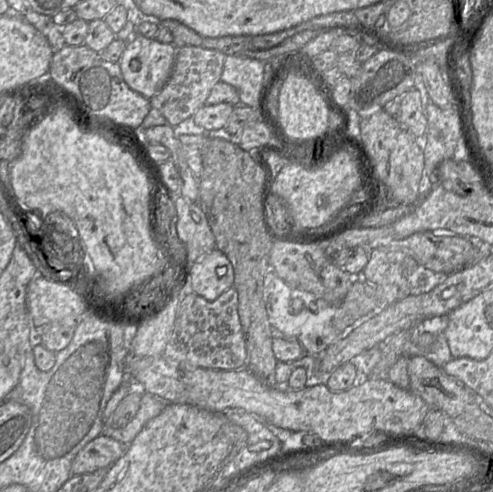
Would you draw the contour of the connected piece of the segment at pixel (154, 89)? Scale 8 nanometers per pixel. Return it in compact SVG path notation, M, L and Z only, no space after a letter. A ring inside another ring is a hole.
M133 35L118 62L125 83L151 99L159 93L173 71L177 48L142 35Z

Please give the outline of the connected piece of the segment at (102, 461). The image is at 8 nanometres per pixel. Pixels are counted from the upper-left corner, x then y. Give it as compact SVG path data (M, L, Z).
M105 434L87 443L75 456L71 465L71 475L94 472L109 468L126 453L126 446Z

